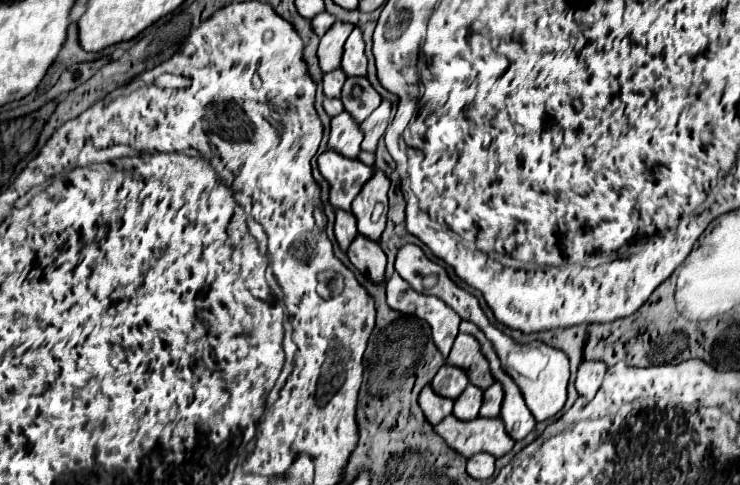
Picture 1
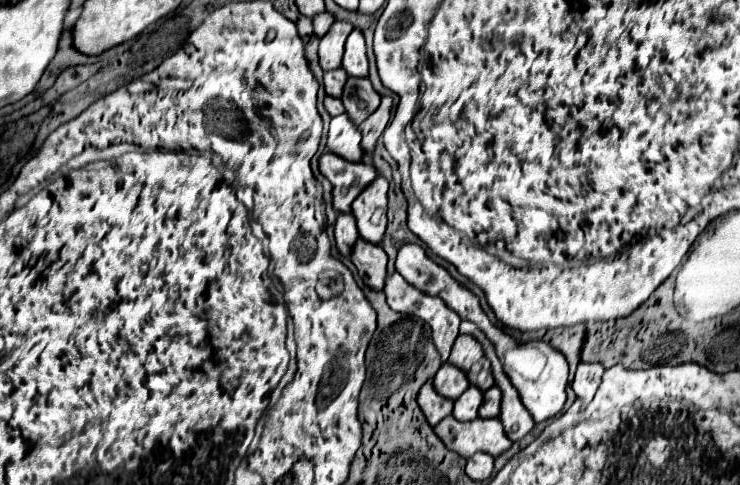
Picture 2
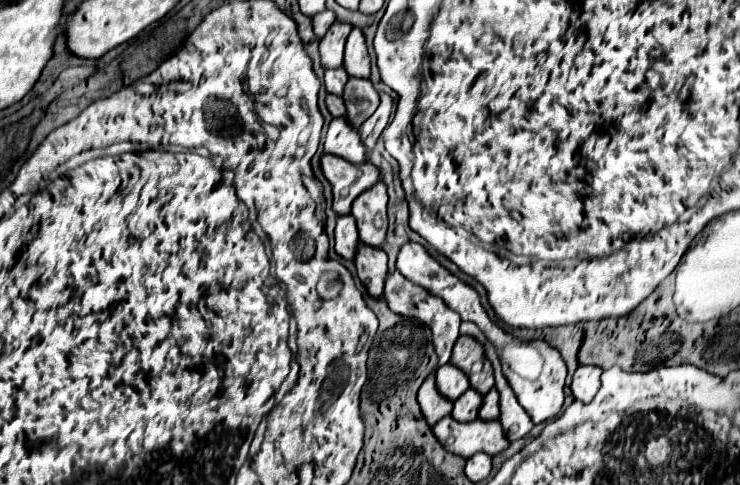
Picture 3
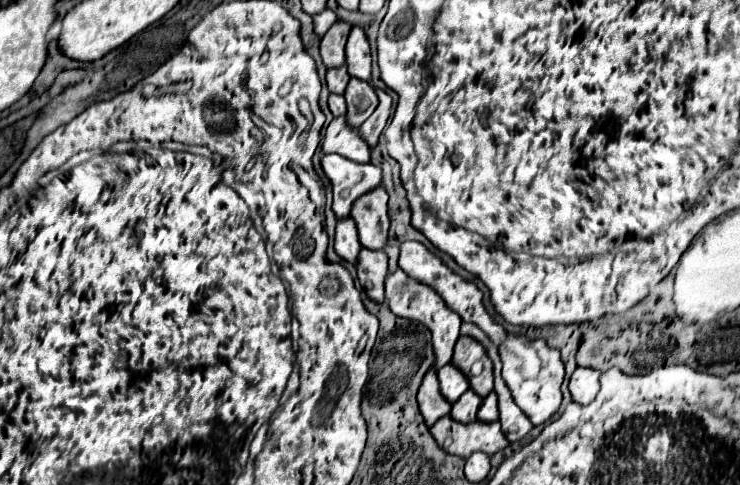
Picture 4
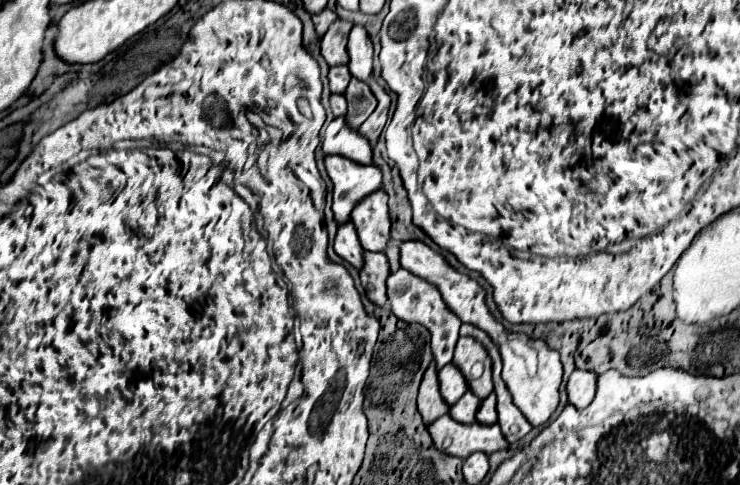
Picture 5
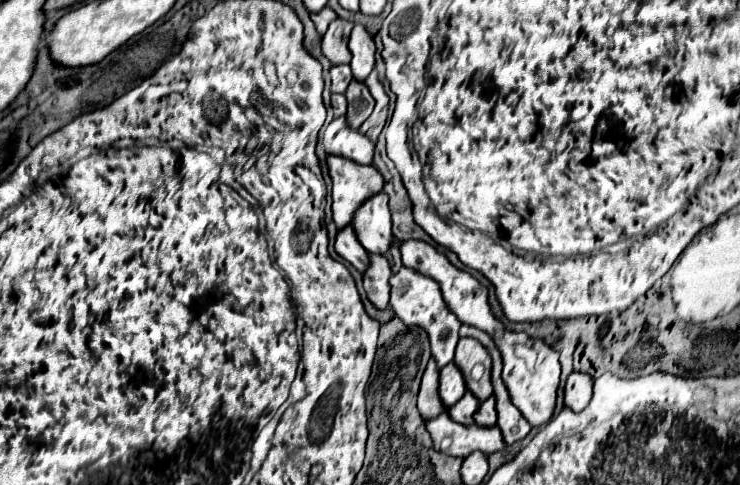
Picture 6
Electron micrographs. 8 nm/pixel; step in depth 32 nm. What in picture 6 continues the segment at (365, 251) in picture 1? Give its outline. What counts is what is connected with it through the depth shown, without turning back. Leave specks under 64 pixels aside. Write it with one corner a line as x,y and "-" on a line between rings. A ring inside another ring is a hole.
368,254
368,258
370,258
370,264
368,264
366,272
362,274
364,290
368,294
368,300
376,308
386,308
388,300
390,300
390,286
388,286
388,278
392,274
390,264
388,264
386,256
382,256
382,254

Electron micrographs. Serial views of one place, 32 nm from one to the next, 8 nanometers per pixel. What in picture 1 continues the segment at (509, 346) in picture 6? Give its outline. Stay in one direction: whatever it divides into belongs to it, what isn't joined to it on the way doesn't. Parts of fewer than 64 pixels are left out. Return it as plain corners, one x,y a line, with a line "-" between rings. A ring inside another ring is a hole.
538,342
538,344
540,344
540,350
548,356
544,376
538,376
538,380
530,380
526,376
520,376
514,370
510,370
510,376
520,386
522,396
526,398
526,404
528,404
532,416
538,422
542,422
542,420
554,416
564,406
570,366
568,366
568,356
562,350
546,346
544,342

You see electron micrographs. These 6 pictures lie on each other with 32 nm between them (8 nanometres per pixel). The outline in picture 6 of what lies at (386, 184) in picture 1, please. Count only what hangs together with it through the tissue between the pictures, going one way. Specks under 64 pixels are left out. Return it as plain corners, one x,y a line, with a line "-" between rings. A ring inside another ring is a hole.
378,192
376,196
368,198
356,212
352,226
360,244
370,254
384,254
392,242
390,232
390,210
388,210
388,196

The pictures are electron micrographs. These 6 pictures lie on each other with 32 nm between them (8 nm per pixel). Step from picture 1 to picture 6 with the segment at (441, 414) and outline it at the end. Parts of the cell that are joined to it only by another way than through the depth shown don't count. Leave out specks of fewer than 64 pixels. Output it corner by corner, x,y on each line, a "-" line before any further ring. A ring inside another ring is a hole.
434,360
428,362
428,368
422,376
422,386
418,392
418,410
424,420
432,420
446,412
446,406
438,394
438,366

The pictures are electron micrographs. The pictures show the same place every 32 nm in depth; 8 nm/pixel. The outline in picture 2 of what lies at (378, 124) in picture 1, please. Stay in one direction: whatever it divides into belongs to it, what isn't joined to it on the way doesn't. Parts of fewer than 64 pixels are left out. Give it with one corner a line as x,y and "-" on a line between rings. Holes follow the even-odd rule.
382,98
382,104
358,126
362,132
362,148
364,152
372,152
376,146
376,140
382,136
392,110
392,98

